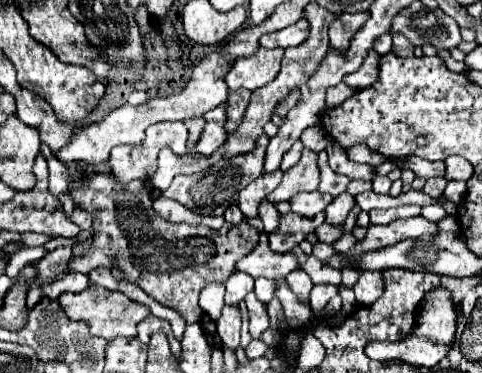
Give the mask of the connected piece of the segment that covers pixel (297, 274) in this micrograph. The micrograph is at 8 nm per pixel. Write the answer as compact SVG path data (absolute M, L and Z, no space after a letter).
M303 270L291 272L291 274L287 276L287 284L289 284L289 288L291 288L295 294L299 294L299 296L303 296L303 298L307 298L309 292L311 292L311 288L313 288L311 278L309 278Z

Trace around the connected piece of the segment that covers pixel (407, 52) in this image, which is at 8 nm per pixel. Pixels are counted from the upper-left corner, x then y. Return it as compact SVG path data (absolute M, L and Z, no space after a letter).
M397 32L393 34L393 52L401 58L409 58L413 56L413 44L401 32Z

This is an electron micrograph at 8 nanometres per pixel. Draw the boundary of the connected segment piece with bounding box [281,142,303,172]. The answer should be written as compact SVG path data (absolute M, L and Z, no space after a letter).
M295 142L295 144L293 144L293 148L283 156L283 162L281 162L283 172L285 172L285 170L289 170L291 166L295 166L295 164L299 162L299 158L301 158L301 150L303 150L303 144L301 144L301 142Z

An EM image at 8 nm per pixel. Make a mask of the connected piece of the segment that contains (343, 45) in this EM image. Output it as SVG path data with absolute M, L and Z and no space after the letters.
M367 12L359 14L341 14L337 20L329 26L329 46L341 54L347 52L351 46L351 36L367 22Z

